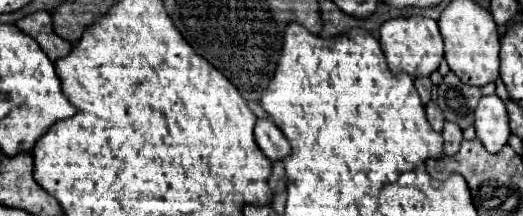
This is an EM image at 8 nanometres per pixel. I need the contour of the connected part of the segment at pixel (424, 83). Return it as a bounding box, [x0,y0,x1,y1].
[414,78,432,106]

